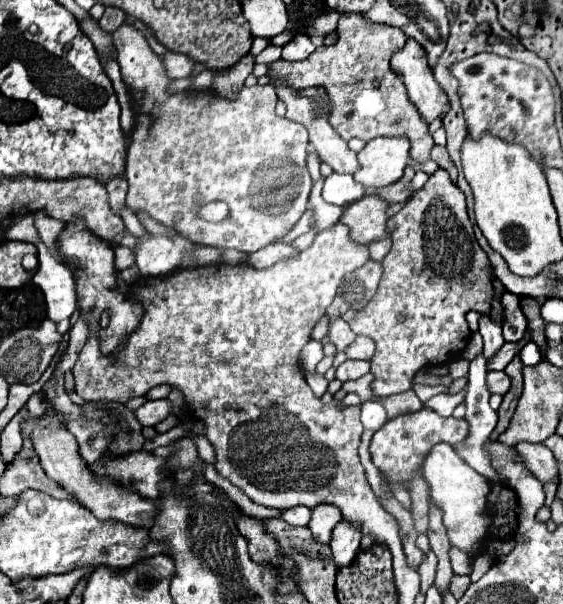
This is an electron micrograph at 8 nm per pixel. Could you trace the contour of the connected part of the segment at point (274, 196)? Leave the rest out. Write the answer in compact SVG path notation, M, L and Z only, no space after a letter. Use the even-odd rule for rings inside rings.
M123 24L111 36L119 52L117 62L121 66L123 82L131 92L133 108L137 114L137 122L131 130L131 146L127 150L125 166L129 180L127 206L133 212L149 212L157 222L183 232L197 244L215 248L235 248L239 252L253 254L267 244L281 240L303 216L313 180L305 166L309 146L307 130L303 124L289 118L279 118L275 114L275 86L257 84L253 88L243 88L233 102L197 90L167 94L167 84L171 80L165 74L161 58L151 52L145 36L131 24ZM215 200L229 204L227 220L219 224L201 220L197 216L197 210L205 206L205 202Z

